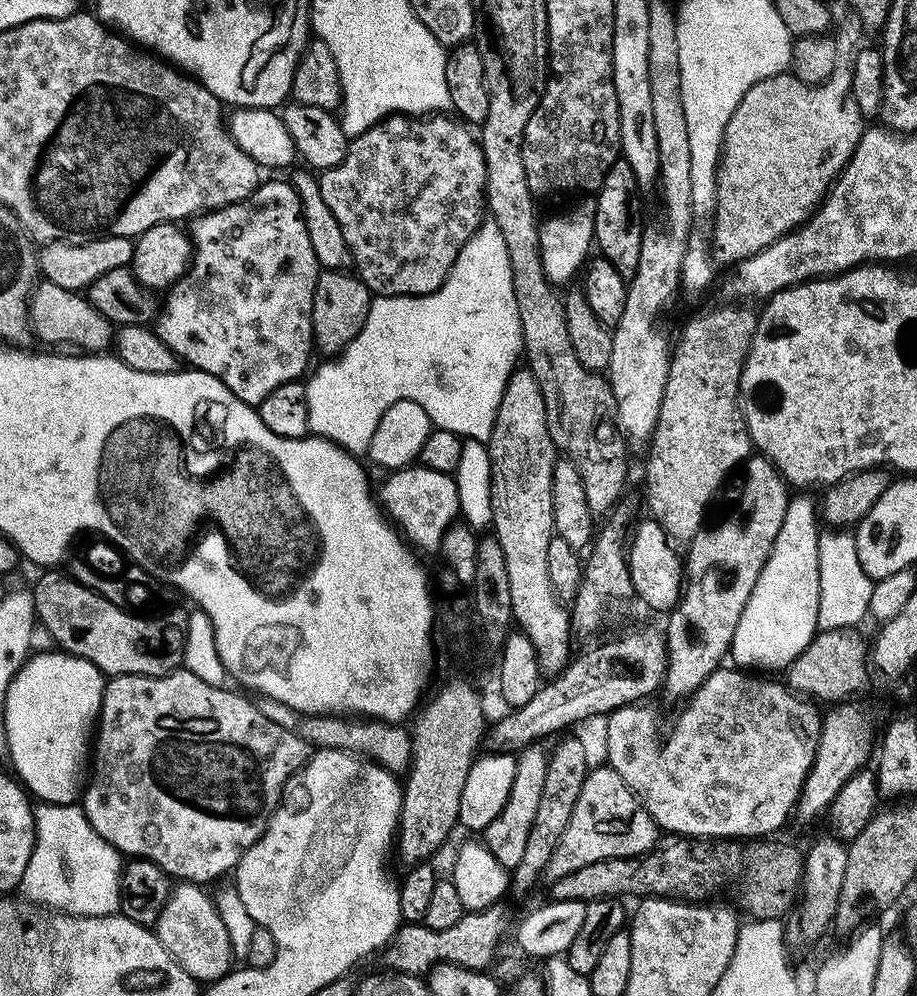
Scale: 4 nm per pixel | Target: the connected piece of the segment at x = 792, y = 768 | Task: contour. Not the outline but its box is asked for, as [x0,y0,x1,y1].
[604,666,822,838]

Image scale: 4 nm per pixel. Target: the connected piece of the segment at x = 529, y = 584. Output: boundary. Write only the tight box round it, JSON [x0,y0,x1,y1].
[486,367,574,674]

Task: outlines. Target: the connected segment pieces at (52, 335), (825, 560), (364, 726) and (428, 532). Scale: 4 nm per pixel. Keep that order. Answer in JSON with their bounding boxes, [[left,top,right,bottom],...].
[[28,279,114,354],[816,530,874,629],[255,698,412,774],[378,466,461,553]]

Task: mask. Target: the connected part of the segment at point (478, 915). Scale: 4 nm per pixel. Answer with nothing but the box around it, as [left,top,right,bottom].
[383,903,508,977]

